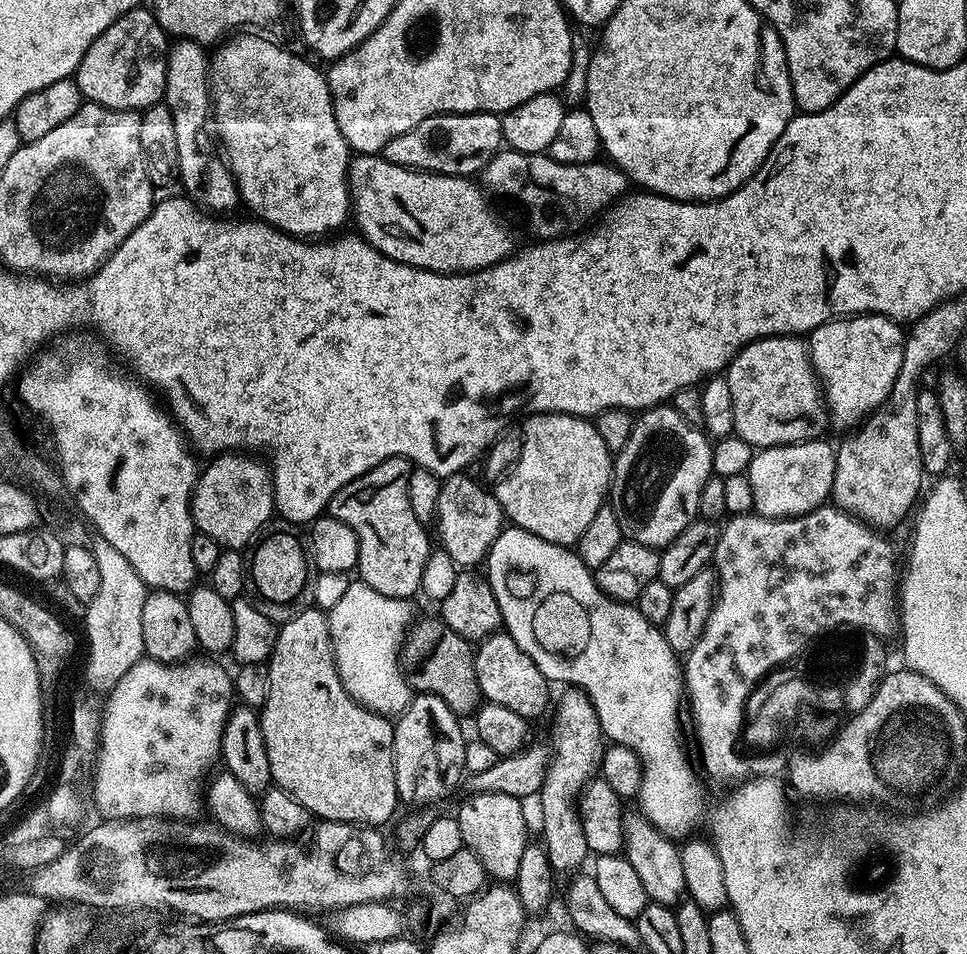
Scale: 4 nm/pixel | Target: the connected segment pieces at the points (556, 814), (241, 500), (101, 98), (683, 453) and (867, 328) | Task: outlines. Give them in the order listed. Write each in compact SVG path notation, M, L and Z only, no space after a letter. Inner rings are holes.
M571 686L563 689L560 701L555 701L552 716L552 744L548 773L540 787L540 816L544 819L543 847L548 853L553 869L576 868L590 856L586 834L582 830L578 797L588 781L599 773L600 759L604 757L606 737L600 731L598 714L590 698L580 688ZM556 708L556 713L555 712Z
M220 454L209 459L212 461L208 469L197 475L196 487L192 489L192 523L195 531L205 532L228 550L247 549L253 543L251 540L261 535L260 527L274 516L272 473L263 463L260 465L248 456L251 455Z
M147 7L135 8L90 42L90 50L76 67L74 79L89 104L127 112L143 110L163 101L169 47L170 37L156 21L156 15Z
M657 406L635 417L630 442L615 457L610 485L610 506L618 518L621 533L627 539L647 548L663 550L686 526L697 519L702 498L702 486L712 475L712 444L703 431L690 426L670 406Z
M865 314L827 320L807 337L812 371L822 389L831 423L833 420L838 427L851 429L880 407L894 386L894 378L898 378L898 370L902 370L905 335L897 321Z

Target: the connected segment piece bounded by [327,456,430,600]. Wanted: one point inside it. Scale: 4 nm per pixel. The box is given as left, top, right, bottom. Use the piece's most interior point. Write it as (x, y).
(393, 551)

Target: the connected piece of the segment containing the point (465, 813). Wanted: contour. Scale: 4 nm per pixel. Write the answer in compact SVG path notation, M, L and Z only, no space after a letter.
M487 790L477 791L477 796L472 796L458 811L458 819L462 826L462 838L464 839L464 847L468 848L474 854L478 854L478 862L482 862L485 873L489 877L492 876L496 882L512 882L515 881L518 874L518 866L522 859L523 851L530 845L528 838L528 824L524 821L524 804L518 798L514 798L510 794L502 794L501 792L490 792Z

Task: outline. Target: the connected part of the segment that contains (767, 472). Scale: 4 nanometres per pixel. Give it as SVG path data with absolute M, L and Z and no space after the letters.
M827 439L803 440L801 444L783 444L777 448L762 448L753 455L747 470L750 490L754 490L755 515L771 520L790 520L793 516L804 516L815 508L825 507L832 495L834 470L836 469L836 448L827 444Z

